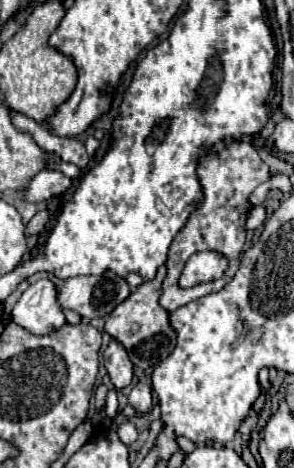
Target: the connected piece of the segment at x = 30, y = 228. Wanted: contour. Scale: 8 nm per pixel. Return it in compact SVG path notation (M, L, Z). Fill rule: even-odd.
M38 211L26 225L26 235L38 235L46 229L48 223L48 211Z

